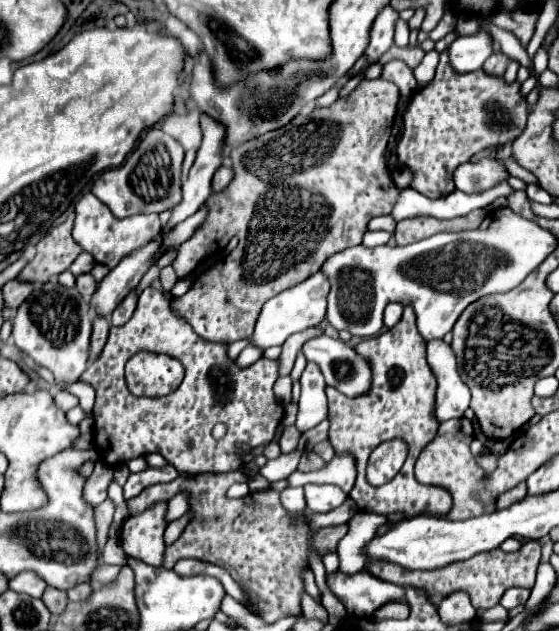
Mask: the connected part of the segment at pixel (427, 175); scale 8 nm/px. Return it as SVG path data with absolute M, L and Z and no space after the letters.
M447 51L441 53L441 61L437 67L437 75L431 83L417 89L407 105L407 111L403 115L403 135L397 143L397 157L399 161L411 171L411 185L419 193L425 193L429 199L439 199L455 191L453 185L453 171L463 161L469 161L475 153L499 147L505 143L511 143L519 131L523 131L527 123L527 107L525 99L519 99L519 83L505 85L503 79L491 77L485 71L473 71L467 75L459 75L451 71L451 65L447 63Z

